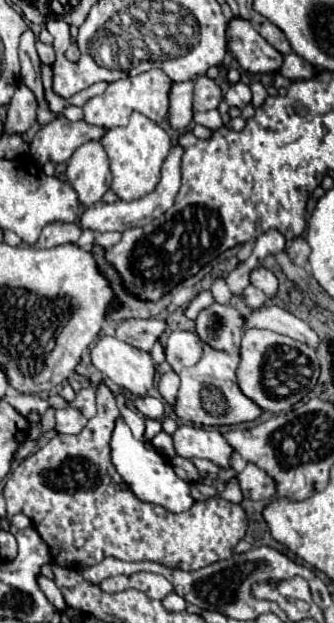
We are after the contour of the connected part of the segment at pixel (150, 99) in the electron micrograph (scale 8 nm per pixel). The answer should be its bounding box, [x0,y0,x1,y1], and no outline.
[83,71,173,129]

